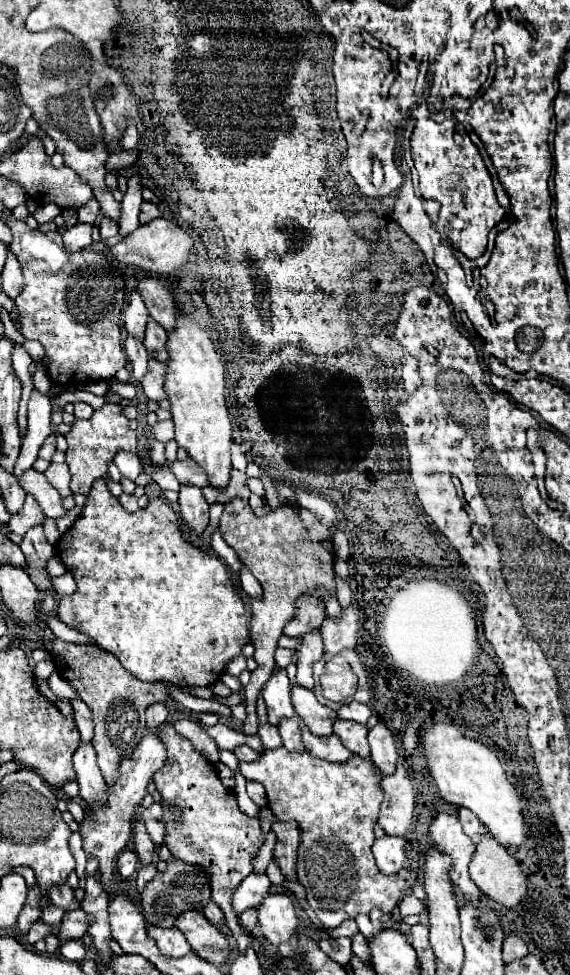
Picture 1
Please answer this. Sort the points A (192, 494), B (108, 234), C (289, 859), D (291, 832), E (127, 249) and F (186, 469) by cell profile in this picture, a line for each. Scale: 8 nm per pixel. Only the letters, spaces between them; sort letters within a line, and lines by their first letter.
A
B
C D
E
F

